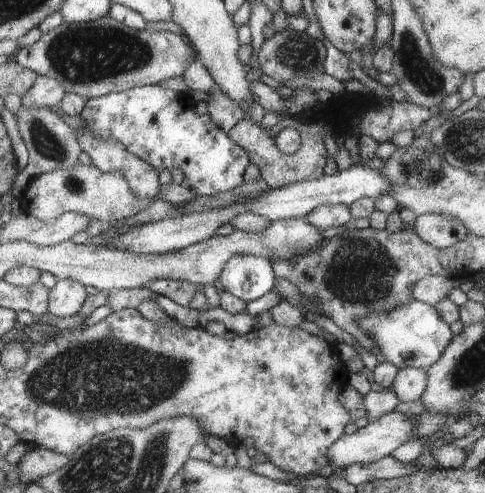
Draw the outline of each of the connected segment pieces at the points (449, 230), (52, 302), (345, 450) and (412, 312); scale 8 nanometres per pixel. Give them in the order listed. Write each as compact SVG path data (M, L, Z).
M422 214L414 222L414 230L420 238L436 248L448 248L466 238L469 230L458 218L444 214Z
M58 280L50 289L47 311L60 318L74 316L78 314L88 295L86 286L78 280Z
M389 412L378 418L378 420L369 422L363 428L359 428L354 434L345 434L342 438L338 438L330 448L328 448L328 463L333 468L344 469L348 465L358 464L372 464L378 462L380 458L388 456L396 448L402 444L416 439L417 437L412 434L414 428L414 417L407 416L401 412Z
M415 299L390 310L390 312L372 312L370 316L362 318L358 328L362 328L368 336L372 336L378 348L386 356L390 364L396 368L418 367L430 368L440 357L444 350L454 340L455 335L450 325L443 319L435 306Z

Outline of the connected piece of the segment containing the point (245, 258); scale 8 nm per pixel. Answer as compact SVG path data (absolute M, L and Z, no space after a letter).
M236 254L222 270L222 286L245 303L256 300L274 288L273 263L256 254Z

